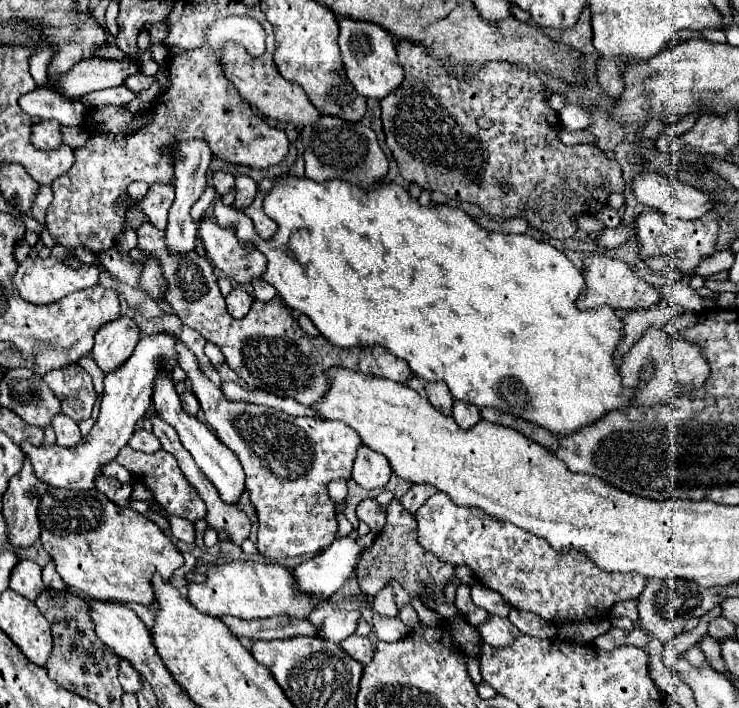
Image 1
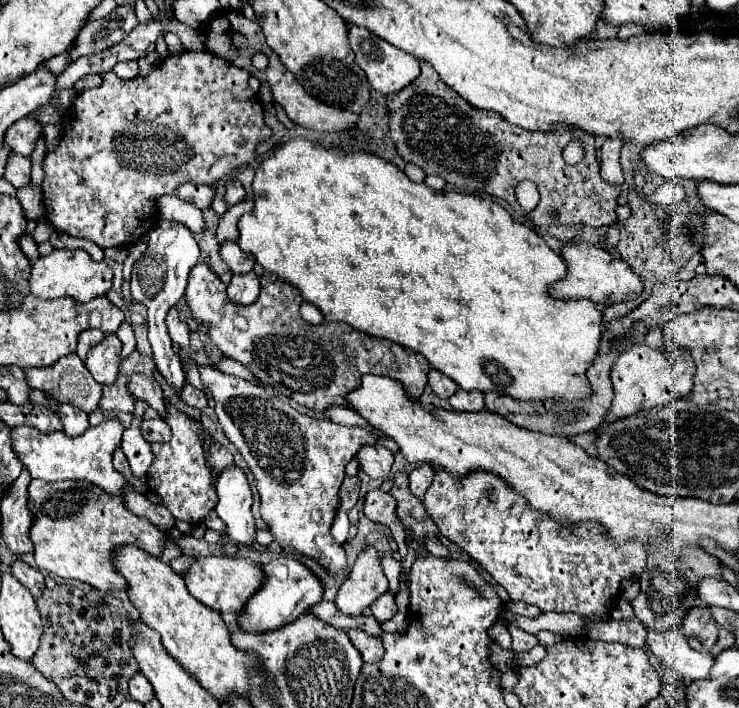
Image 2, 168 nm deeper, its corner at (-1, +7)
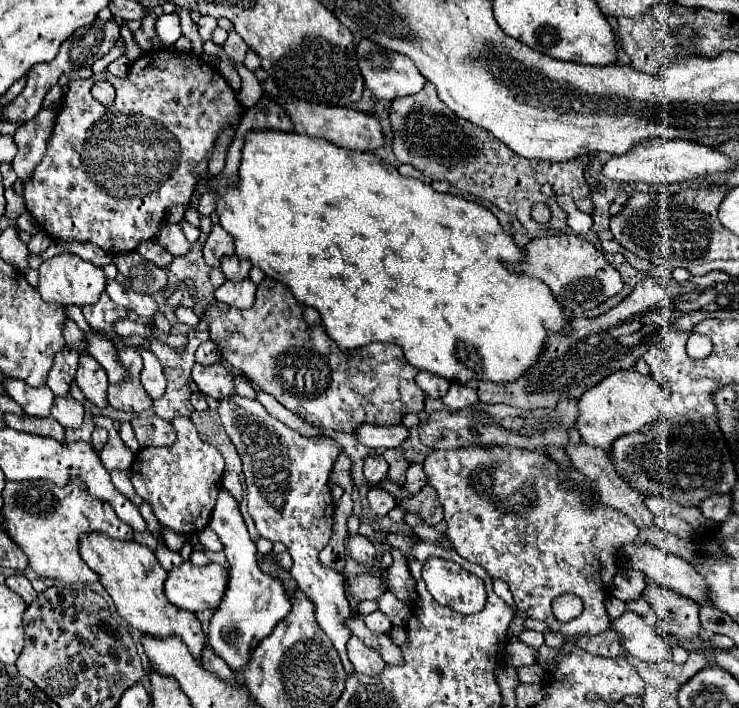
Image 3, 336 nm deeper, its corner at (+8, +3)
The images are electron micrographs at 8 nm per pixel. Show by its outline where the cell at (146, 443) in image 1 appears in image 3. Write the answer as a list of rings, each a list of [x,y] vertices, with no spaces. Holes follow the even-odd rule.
[[[134,417],[130,425],[136,433],[136,441],[140,443],[140,447],[172,445],[176,441],[176,431],[172,429],[172,423],[162,417]]]

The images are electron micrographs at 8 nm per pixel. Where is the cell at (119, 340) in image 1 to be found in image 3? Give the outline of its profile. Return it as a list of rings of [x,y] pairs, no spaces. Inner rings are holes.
[[[88,353],[80,355],[78,371],[76,371],[76,383],[82,389],[86,401],[96,405],[98,409],[108,407],[106,391],[108,391],[108,377],[102,369],[102,365],[92,359]]]

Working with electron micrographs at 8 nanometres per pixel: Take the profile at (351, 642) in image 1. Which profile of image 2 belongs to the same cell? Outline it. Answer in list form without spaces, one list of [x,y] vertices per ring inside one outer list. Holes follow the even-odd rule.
[[[349,629],[347,635],[349,635],[351,643],[357,647],[357,651],[361,653],[365,663],[375,663],[383,657],[385,651],[383,651],[383,643],[379,637],[371,637],[361,629]]]

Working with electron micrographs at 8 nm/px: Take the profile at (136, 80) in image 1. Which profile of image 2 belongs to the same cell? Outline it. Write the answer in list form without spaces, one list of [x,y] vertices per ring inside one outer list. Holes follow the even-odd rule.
[[[127,61],[127,63],[117,63],[113,71],[121,79],[133,79],[133,77],[137,77],[139,67],[137,67],[137,61]]]

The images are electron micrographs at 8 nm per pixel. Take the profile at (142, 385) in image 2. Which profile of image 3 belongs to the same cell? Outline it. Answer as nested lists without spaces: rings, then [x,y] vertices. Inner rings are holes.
[[[86,333],[86,337],[84,337],[84,351],[88,355],[92,355],[104,367],[104,371],[108,373],[110,383],[118,383],[118,381],[122,381],[126,377],[126,369],[120,363],[116,347],[114,347],[114,343],[110,339]]]

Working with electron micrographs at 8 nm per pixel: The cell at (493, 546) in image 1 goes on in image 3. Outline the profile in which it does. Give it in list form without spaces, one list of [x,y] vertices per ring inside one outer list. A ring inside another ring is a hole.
[[[498,445],[432,451],[424,459],[424,473],[428,483],[438,491],[438,501],[444,507],[444,521],[448,523],[446,537],[452,541],[454,551],[472,563],[480,563],[490,577],[504,579],[520,611],[532,619],[544,621],[554,633],[564,637],[596,635],[610,629],[604,599],[618,569],[618,547],[636,541],[638,527],[626,513],[618,513],[618,509],[604,505],[588,477],[572,467],[560,467],[540,449],[528,451]],[[562,593],[578,595],[584,601],[580,617],[568,623],[558,621],[552,613],[552,599]]]

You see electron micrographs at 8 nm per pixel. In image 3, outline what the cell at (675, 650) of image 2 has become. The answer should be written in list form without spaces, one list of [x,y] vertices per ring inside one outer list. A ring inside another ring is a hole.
[[[624,611],[618,619],[610,623],[610,627],[620,635],[620,643],[626,653],[642,661],[668,659],[668,643],[664,643],[664,639],[654,631],[654,627],[646,625],[640,615]]]

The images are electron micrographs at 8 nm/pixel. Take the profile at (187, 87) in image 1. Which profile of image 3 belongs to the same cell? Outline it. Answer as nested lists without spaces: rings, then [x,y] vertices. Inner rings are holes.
[[[160,47],[160,49],[150,49],[150,51],[146,51],[144,55],[140,55],[134,63],[132,63],[132,69],[128,71],[128,77],[114,77],[112,73],[108,73],[108,71],[102,71],[102,73],[96,73],[96,75],[92,75],[92,77],[88,77],[88,79],[76,79],[76,81],[70,81],[68,83],[68,93],[64,95],[64,101],[62,101],[62,105],[60,105],[60,113],[58,113],[58,117],[56,117],[56,125],[54,125],[54,131],[52,131],[52,137],[48,139],[48,149],[46,149],[46,155],[44,155],[44,159],[36,165],[36,169],[34,169],[34,173],[32,173],[32,179],[28,179],[26,183],[24,183],[24,201],[26,201],[26,209],[36,217],[36,221],[40,223],[40,227],[50,235],[50,237],[54,237],[54,239],[62,239],[62,241],[90,241],[90,243],[96,243],[98,247],[102,247],[104,251],[108,251],[108,253],[126,253],[126,251],[134,251],[136,247],[138,247],[138,243],[140,241],[152,241],[152,239],[156,239],[158,235],[160,235],[160,229],[162,229],[162,225],[164,225],[164,219],[166,219],[166,215],[168,215],[168,209],[172,207],[172,205],[178,205],[178,203],[184,203],[184,205],[188,205],[190,203],[190,195],[192,195],[192,191],[194,191],[194,185],[196,185],[196,177],[202,173],[202,171],[206,171],[206,165],[208,165],[208,157],[212,155],[212,151],[214,151],[214,141],[216,141],[216,137],[218,137],[218,133],[226,127],[226,125],[230,125],[232,123],[232,119],[236,121],[236,125],[238,125],[238,121],[240,121],[240,113],[242,113],[242,107],[240,107],[240,103],[236,101],[236,93],[232,91],[232,87],[226,83],[226,79],[220,75],[220,71],[216,69],[216,67],[212,67],[208,61],[204,61],[204,59],[200,59],[200,57],[196,57],[194,53],[178,53],[178,51],[174,51],[174,49],[164,49],[164,47]],[[96,81],[110,81],[112,85],[114,85],[114,89],[116,89],[116,101],[112,103],[112,105],[102,105],[100,101],[96,101],[94,97],[92,97],[92,85],[96,83]]]

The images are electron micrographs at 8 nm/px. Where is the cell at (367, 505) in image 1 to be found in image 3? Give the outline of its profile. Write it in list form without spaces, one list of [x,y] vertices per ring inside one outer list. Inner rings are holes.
[[[376,485],[368,491],[368,503],[376,515],[386,515],[396,505],[394,497],[386,489],[382,489],[380,485]]]

